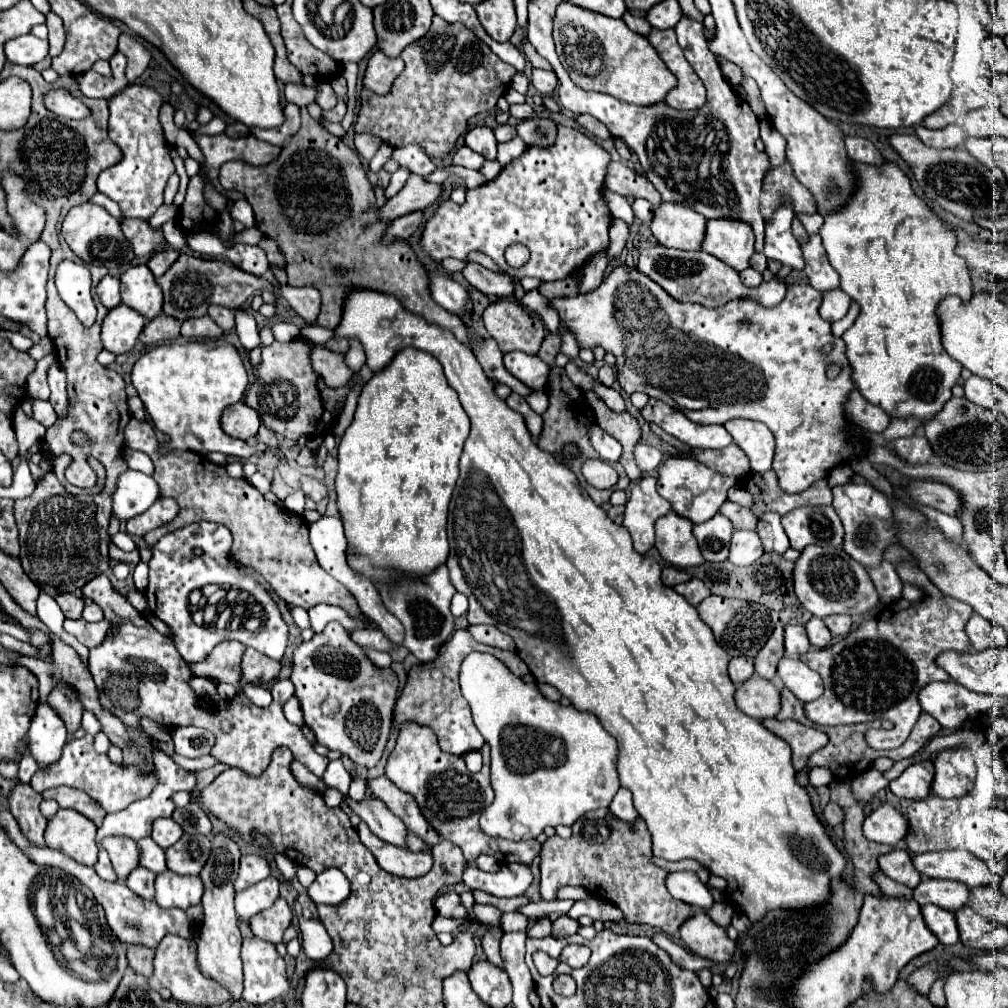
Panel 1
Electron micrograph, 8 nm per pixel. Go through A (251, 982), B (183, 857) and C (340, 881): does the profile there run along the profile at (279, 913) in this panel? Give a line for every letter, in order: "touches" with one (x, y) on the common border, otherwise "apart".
A: touches (263, 939)
B: apart
C: apart

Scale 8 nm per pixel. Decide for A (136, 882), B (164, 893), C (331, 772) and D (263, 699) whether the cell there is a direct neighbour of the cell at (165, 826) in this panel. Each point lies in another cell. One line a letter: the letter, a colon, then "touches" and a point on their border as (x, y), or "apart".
A: apart
B: apart
C: apart
D: apart

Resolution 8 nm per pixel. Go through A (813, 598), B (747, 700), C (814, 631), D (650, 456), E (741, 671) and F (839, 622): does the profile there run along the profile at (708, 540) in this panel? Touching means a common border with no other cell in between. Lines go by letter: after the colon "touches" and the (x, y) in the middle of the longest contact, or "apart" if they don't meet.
A: apart
B: apart
C: apart
D: apart
E: apart
F: apart

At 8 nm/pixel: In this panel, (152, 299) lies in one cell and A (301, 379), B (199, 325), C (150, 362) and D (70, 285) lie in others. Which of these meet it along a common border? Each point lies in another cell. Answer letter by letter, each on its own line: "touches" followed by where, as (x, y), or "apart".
A: apart
B: apart
C: apart
D: apart

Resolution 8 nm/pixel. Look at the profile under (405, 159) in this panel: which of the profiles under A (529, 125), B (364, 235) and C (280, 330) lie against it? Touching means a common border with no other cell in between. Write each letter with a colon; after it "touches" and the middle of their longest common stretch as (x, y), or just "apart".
A: apart
B: apart
C: apart

